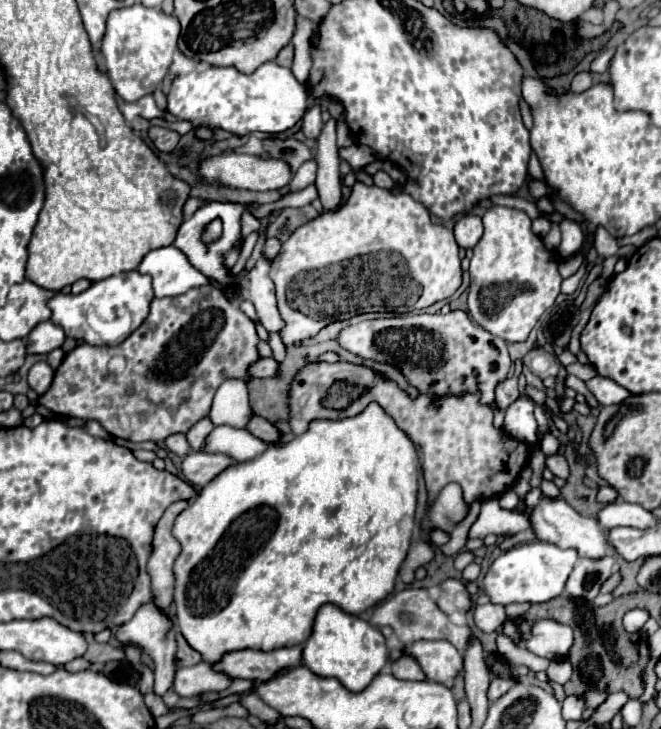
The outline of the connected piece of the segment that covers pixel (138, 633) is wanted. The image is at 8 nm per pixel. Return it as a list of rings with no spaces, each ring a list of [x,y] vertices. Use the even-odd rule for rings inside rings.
[[[144,604],[138,608],[138,612],[132,616],[130,622],[126,622],[118,632],[116,638],[122,644],[134,644],[138,648],[142,648],[144,652],[148,652],[156,664],[156,682],[154,682],[154,692],[158,696],[162,696],[174,682],[174,654],[176,654],[176,640],[174,640],[174,626],[172,622],[152,604]]]

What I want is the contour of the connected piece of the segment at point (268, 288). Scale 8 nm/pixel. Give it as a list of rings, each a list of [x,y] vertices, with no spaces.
[[[252,268],[248,272],[250,284],[248,284],[248,292],[250,292],[250,300],[256,306],[260,324],[268,330],[268,332],[280,332],[286,324],[282,320],[282,316],[278,314],[278,300],[274,294],[274,284],[268,276],[260,274],[256,268]]]

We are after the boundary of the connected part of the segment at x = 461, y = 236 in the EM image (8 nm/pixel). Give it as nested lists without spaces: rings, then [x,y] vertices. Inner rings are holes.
[[[468,214],[468,216],[462,216],[456,226],[454,226],[454,236],[456,236],[456,242],[460,248],[474,248],[478,244],[478,238],[482,238],[482,218],[480,216],[474,216],[474,214]]]

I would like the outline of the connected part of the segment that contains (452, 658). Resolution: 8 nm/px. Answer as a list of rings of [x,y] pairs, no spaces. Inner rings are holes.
[[[446,640],[414,642],[406,646],[406,652],[418,660],[428,680],[450,684],[462,672],[462,654]]]

